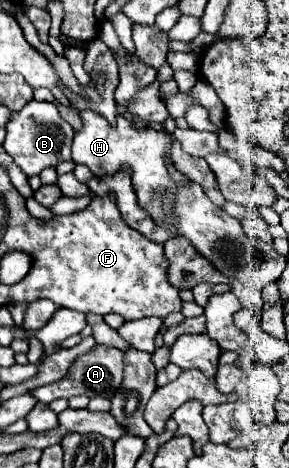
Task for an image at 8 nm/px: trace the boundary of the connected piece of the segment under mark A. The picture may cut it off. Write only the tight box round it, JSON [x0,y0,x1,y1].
[28,344,124,404]

